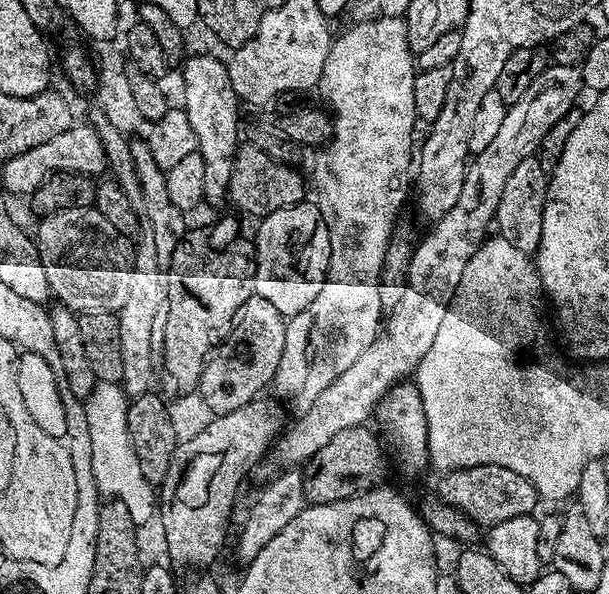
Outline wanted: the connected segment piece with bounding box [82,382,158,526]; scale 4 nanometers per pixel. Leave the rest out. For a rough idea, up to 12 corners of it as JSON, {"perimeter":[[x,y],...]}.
{"perimeter":[[97,382],[83,401],[90,466],[101,497],[138,526],[158,492],[130,442],[129,397]]}

